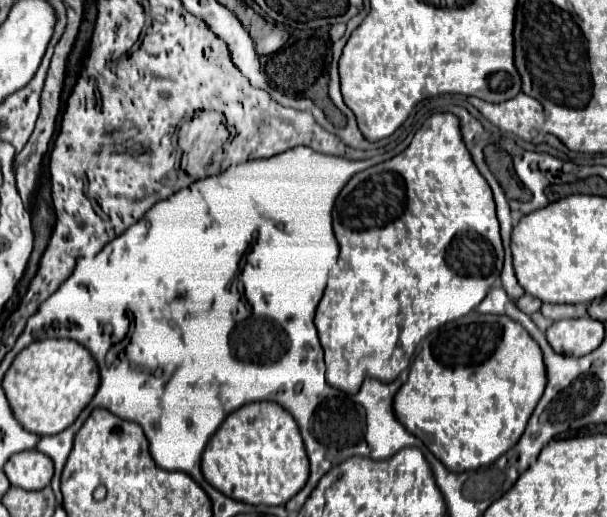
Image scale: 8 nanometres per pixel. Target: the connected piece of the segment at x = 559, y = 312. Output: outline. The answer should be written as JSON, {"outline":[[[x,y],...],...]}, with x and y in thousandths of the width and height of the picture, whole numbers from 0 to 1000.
{"outline":[[[898,586],[891,594],[891,605],[911,621],[931,617],[931,613],[947,613],[947,594],[944,590],[911,590],[911,586]]]}

